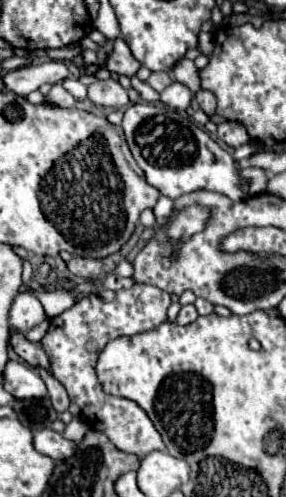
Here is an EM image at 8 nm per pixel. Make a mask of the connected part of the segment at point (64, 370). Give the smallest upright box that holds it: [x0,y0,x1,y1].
[41,283,171,459]

